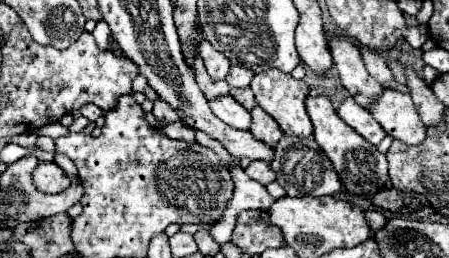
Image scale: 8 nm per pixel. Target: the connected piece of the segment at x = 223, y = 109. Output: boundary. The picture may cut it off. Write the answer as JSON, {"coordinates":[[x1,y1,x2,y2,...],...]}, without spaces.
{"coordinates":[[230,95,218,97,218,99,210,101,210,109,220,121,224,121,226,125,230,125,234,129,242,129,242,131,250,129,250,111,244,109,234,97,230,97]]}

